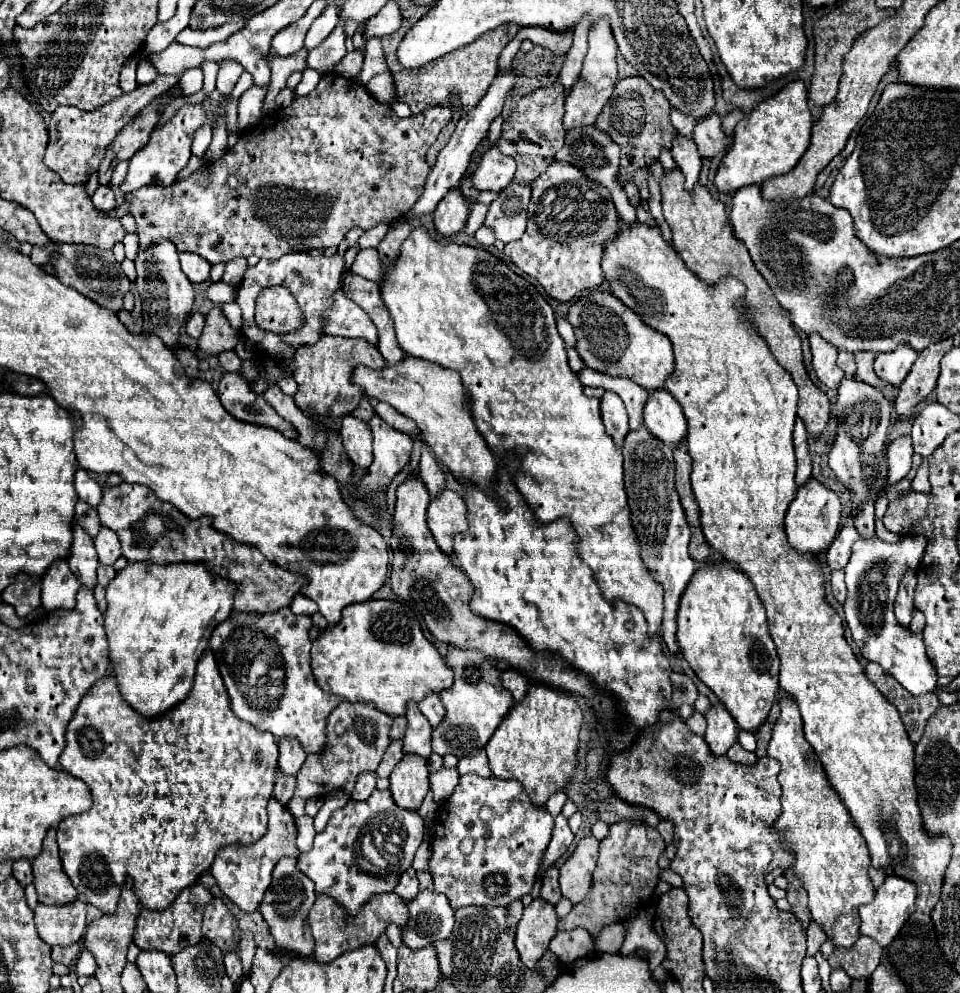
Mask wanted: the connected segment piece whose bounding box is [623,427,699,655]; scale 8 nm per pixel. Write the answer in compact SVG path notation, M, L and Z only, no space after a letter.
M643 427L643 429L627 433L627 441L623 445L623 459L625 459L625 491L627 491L629 509L631 509L631 523L641 543L639 553L645 567L651 571L653 579L663 585L665 613L663 613L661 631L663 631L663 641L667 645L667 651L675 655L679 651L679 645L675 639L679 601L691 577L695 575L695 569L699 569L699 565L691 561L687 553L691 531L685 521L679 495L675 491L673 449Z

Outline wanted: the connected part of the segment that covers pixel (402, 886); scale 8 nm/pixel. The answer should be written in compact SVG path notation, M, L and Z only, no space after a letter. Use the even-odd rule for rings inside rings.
M407 869L407 873L403 873L403 877L399 879L399 885L395 887L395 893L397 893L399 897L403 897L403 901L415 899L415 895L419 893L415 869Z

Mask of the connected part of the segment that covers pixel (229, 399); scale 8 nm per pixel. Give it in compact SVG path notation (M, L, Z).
M225 373L219 383L219 399L223 407L239 421L251 425L263 425L281 431L287 439L297 439L295 427L277 415L277 411L265 401L263 395L251 393L249 383L239 373Z

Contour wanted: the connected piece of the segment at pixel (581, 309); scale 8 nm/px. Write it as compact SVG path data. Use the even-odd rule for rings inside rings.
M601 291L587 293L579 297L579 301L573 301L567 319L575 329L577 353L587 367L611 377L627 377L651 391L663 389L667 377L671 377L671 341L663 333L645 325L641 317L625 307L617 297Z

